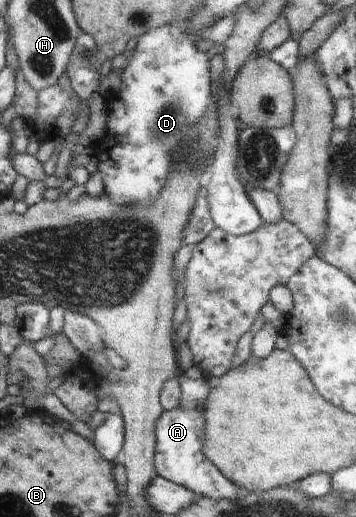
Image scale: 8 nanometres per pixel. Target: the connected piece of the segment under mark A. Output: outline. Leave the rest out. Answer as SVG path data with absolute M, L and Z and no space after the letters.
M200 408L196 410L163 410L156 420L154 463L156 473L172 483L193 491L198 496L206 496L214 501L235 500L243 492L204 455L205 417Z

